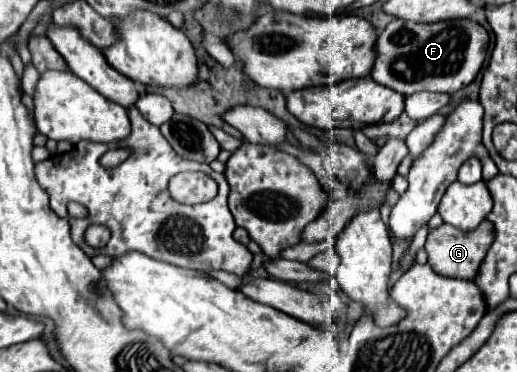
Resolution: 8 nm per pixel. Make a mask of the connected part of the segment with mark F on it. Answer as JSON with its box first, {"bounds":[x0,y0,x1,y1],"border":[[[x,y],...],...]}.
{"bounds":[371,19,489,97],"border":[[[405,19],[391,21],[375,43],[375,63],[371,79],[389,87],[403,97],[419,91],[455,93],[469,85],[483,67],[489,47],[489,35],[477,21],[439,21],[439,23],[413,23]]]}

